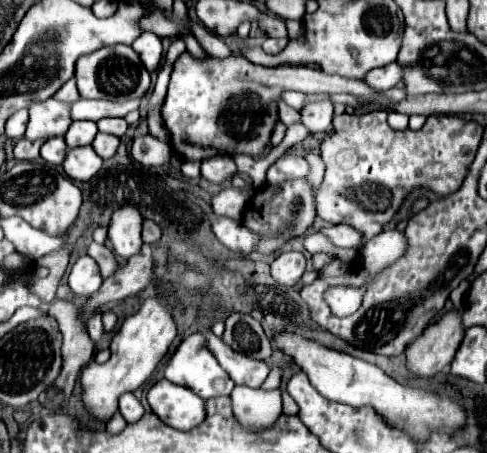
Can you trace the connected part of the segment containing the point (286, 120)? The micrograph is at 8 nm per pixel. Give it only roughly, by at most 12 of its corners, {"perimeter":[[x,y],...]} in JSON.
{"perimeter":[[280,104],[280,120],[286,126],[300,124],[300,112]]}

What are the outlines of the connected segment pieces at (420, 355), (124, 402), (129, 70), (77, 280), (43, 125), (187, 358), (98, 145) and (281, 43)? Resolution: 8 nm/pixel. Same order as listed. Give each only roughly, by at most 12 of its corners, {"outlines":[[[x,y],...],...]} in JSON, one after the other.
{"outlines":[[[460,312],[444,314],[406,348],[406,368],[436,376],[462,336]],[[134,394],[120,396],[120,414],[134,422],[144,414]],[[132,46],[76,60],[82,98],[126,102],[150,88]],[[80,256],[68,276],[74,294],[90,298],[102,284],[96,260]],[[54,98],[32,104],[28,140],[64,136],[70,106]],[[190,334],[166,364],[166,380],[200,398],[228,396],[228,372]],[[98,132],[92,148],[98,156],[112,158],[120,138]],[[266,38],[262,50],[266,54],[276,54],[284,50],[288,40]]]}

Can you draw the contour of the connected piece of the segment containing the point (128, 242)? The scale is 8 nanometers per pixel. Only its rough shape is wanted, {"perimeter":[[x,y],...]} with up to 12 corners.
{"perimeter":[[136,208],[112,214],[108,240],[114,254],[130,258],[142,248]]}

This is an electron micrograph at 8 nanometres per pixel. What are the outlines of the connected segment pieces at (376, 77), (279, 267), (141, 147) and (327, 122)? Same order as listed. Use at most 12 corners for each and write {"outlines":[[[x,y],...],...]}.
{"outlines":[[[392,62],[366,74],[374,90],[390,90],[404,76],[404,66]],[[282,252],[270,264],[274,280],[294,286],[306,270],[300,252]],[[150,134],[134,140],[132,158],[144,166],[170,160],[170,146]],[[330,100],[308,102],[302,124],[312,132],[332,128],[334,104]]]}

